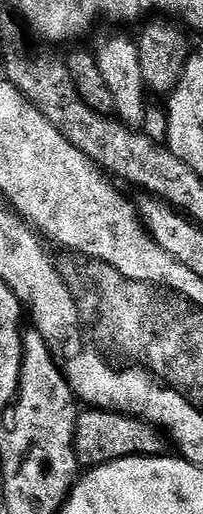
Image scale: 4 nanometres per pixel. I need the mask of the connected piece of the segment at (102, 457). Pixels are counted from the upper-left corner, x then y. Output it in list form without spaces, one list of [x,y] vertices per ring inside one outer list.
[[[85,408],[77,415],[75,424],[75,456],[81,468],[105,466],[109,462],[118,462],[121,458],[138,456],[161,456],[170,449],[171,442],[164,430],[136,418],[134,414],[120,414],[118,410],[98,410]]]

